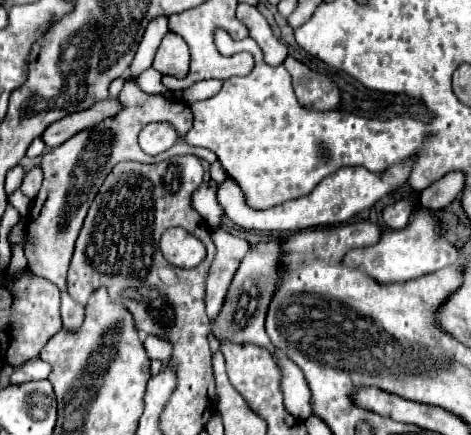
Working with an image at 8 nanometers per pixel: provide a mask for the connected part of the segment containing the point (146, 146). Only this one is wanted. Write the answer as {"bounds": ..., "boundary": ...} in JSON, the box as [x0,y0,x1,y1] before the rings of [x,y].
{"bounds":[140,124,174,154],"boundary":[[[148,124],[140,132],[140,146],[146,154],[160,154],[174,144],[174,128],[168,124]]]}

